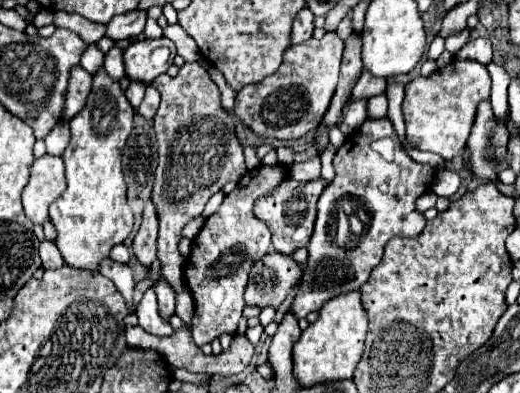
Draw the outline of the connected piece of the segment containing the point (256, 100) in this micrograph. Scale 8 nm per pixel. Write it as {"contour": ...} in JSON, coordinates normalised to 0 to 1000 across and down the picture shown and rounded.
{"contour":[[[629,81],[617,102],[598,97],[575,117],[560,117],[548,137],[544,137],[544,163],[537,168],[533,188],[513,193],[502,214],[479,214],[471,219],[463,234],[456,234],[456,254],[452,254],[452,275],[448,290],[460,295],[483,331],[490,331],[490,341],[498,346],[513,346],[513,351],[537,351],[537,356],[567,356],[587,346],[594,331],[606,331],[610,316],[617,310],[621,290],[633,275],[633,260],[644,239],[644,219],[648,219],[648,198],[652,198],[652,168],[656,168],[656,148],[660,148],[660,102],[652,102],[648,81]]]}

